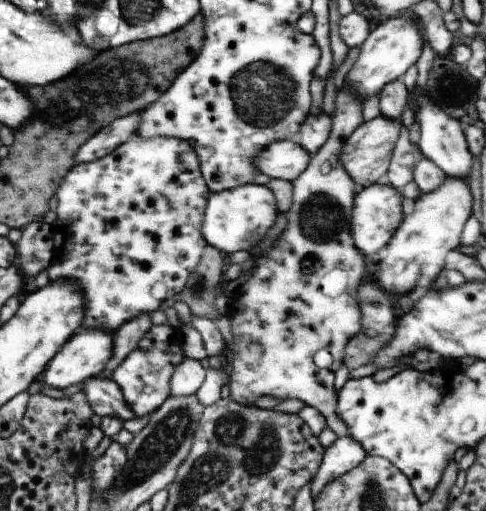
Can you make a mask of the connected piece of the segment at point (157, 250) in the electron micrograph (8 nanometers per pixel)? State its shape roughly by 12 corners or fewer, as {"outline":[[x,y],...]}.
{"outline":[[133,135],[56,191],[50,281],[114,333],[207,241],[191,141]]}

